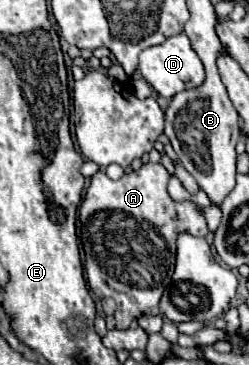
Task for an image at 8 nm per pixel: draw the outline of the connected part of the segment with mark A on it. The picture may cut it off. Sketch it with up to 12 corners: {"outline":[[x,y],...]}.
{"outline":[[147,163],[79,207],[87,283],[117,329],[159,315],[177,235],[207,235]]}

